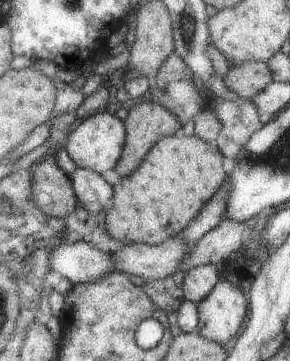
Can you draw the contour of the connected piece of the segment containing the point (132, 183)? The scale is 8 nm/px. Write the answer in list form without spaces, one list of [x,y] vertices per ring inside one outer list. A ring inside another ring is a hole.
[[[181,128],[172,135],[164,136],[153,145],[153,150],[149,150],[145,160],[133,174],[112,186],[113,194],[106,210],[107,234],[114,240],[135,241],[148,245],[158,245],[168,238],[175,237],[201,212],[227,180],[223,160],[224,156],[217,147],[201,140],[197,135],[185,136]]]

